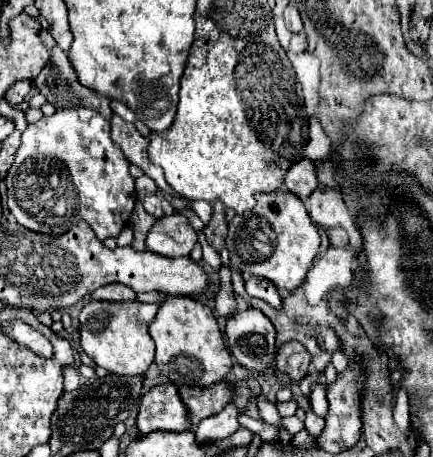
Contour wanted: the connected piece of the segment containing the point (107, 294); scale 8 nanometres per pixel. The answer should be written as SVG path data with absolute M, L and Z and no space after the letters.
M112 284L112 286L100 286L98 290L92 292L92 300L134 300L136 294L128 290L128 286Z

